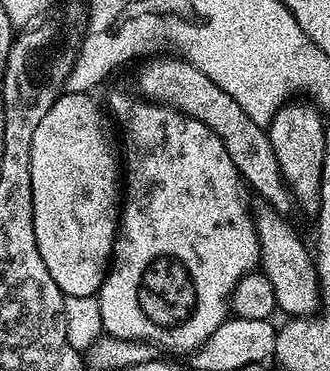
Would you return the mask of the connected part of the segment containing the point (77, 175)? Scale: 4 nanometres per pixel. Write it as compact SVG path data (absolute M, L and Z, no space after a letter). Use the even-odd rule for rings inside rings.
M62 93L60 98L51 104L47 116L39 120L39 128L35 128L35 140L31 140L31 192L33 193L33 223L35 224L35 240L39 244L39 256L43 256L43 264L47 264L47 272L51 272L51 280L59 284L62 294L66 298L92 298L100 291L102 282L111 265L113 257L113 243L117 241L119 229L119 207L123 202L123 170L119 165L119 150L113 147L115 134L109 131L105 123L107 114L104 109L97 107L97 102L89 94Z

